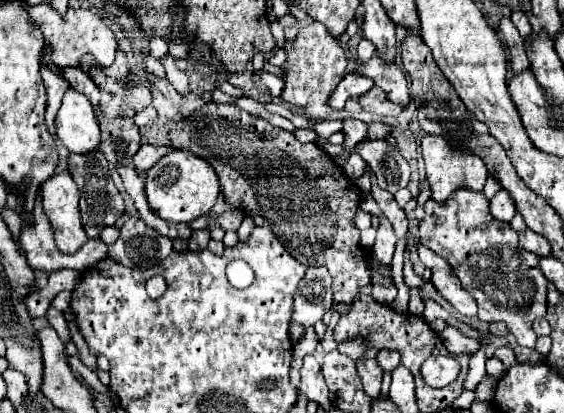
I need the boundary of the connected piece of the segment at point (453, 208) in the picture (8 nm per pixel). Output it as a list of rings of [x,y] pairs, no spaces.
[[[458,188],[446,202],[436,202],[434,198],[430,198],[426,200],[424,208],[426,208],[426,216],[418,228],[420,244],[434,250],[452,266],[462,286],[478,302],[478,318],[484,322],[498,322],[498,320],[506,322],[508,330],[514,334],[520,346],[534,348],[536,334],[532,330],[532,320],[544,318],[546,314],[546,284],[548,284],[546,276],[540,270],[538,256],[534,256],[532,252],[526,252],[518,244],[518,234],[512,230],[510,224],[496,220],[490,214],[490,200],[484,196],[484,192]]]

